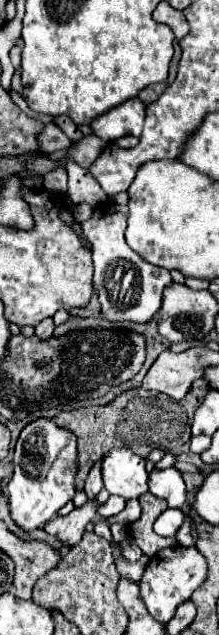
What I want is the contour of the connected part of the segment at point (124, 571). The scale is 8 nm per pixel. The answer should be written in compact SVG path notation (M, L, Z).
M112 541L112 555L116 565L118 573L123 578L128 578L134 580L134 582L139 582L143 576L146 566L148 565L150 558L146 555L143 555L138 562L135 562L133 565L130 565L130 562L124 561L123 557L118 553L118 543Z

